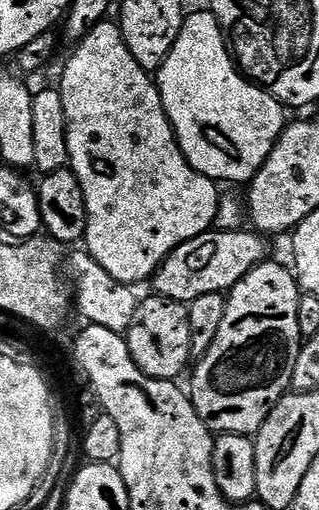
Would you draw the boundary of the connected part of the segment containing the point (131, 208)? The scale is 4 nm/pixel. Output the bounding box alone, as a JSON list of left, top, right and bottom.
[57,21,221,285]

